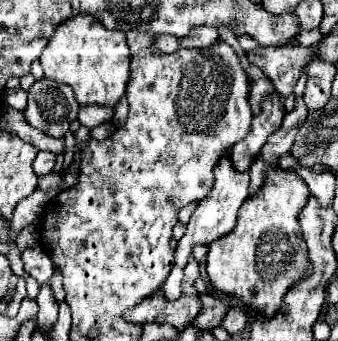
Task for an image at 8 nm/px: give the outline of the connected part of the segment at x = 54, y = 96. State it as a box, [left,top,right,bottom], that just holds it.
[24,78,78,138]

